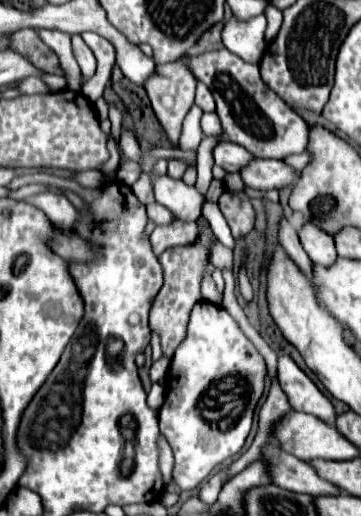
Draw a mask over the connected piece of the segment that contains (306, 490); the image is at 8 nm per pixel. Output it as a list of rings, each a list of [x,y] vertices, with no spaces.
[[[281,452],[277,460],[273,460],[273,484],[279,488],[285,488],[289,492],[301,492],[309,496],[339,496],[343,494],[341,488],[331,484],[329,480],[321,478],[317,470],[303,462],[297,460],[295,456]]]

